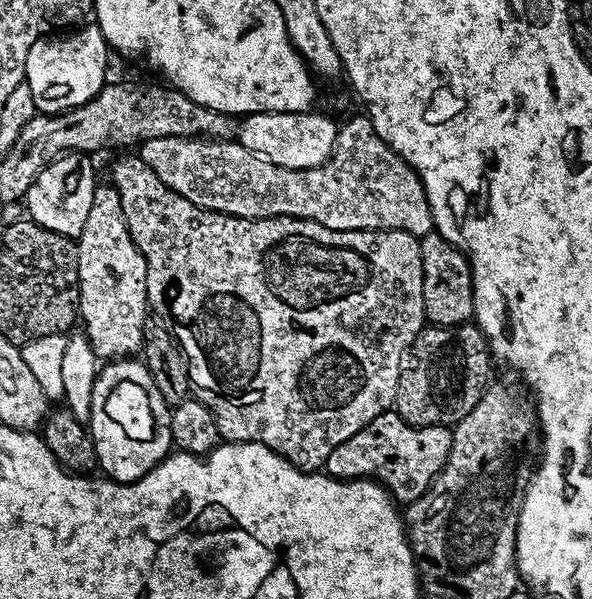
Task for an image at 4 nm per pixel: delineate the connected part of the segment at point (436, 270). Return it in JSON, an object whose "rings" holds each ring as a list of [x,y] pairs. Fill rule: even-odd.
{"rings":[[[438,234],[425,235],[420,239],[422,253],[422,301],[424,302],[424,317],[434,327],[458,327],[461,323],[469,322],[473,318],[474,289],[472,288],[472,266],[468,264],[468,257],[459,251],[446,237]]]}

